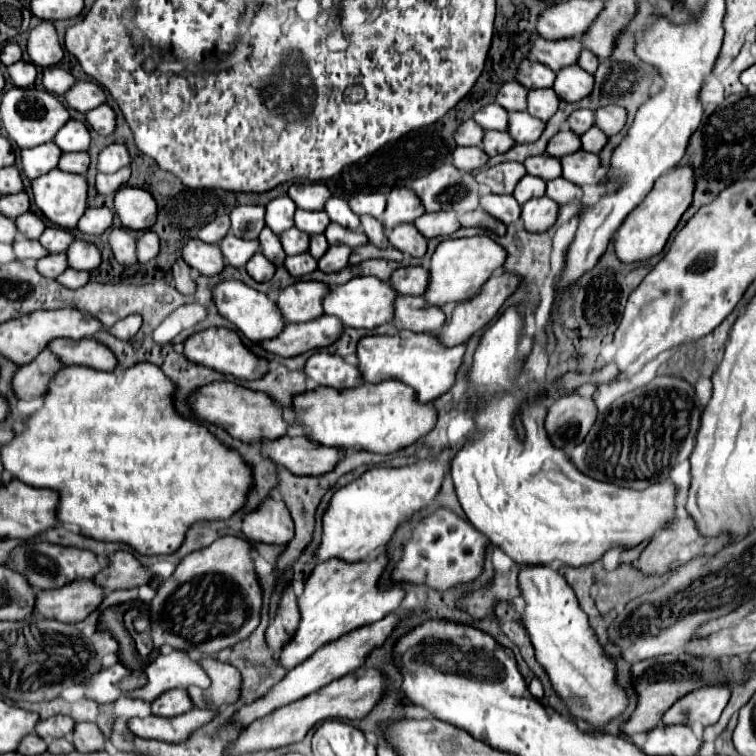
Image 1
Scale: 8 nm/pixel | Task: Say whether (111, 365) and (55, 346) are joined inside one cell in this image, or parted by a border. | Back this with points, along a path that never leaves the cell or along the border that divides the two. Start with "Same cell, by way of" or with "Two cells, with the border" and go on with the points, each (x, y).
Same cell, by way of (83, 359)

